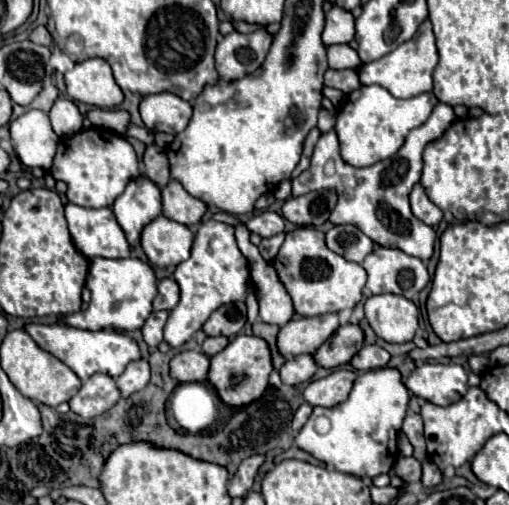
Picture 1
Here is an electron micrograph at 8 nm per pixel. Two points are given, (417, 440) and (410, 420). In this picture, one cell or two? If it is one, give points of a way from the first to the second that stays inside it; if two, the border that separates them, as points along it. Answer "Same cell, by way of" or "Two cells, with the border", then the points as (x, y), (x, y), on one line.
Same cell, by way of (411, 430)

